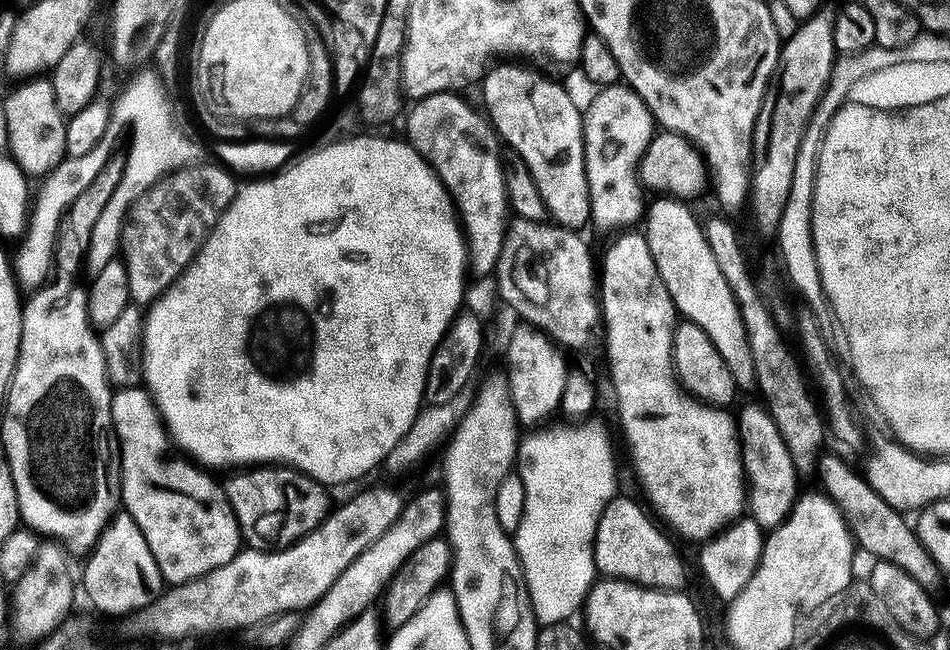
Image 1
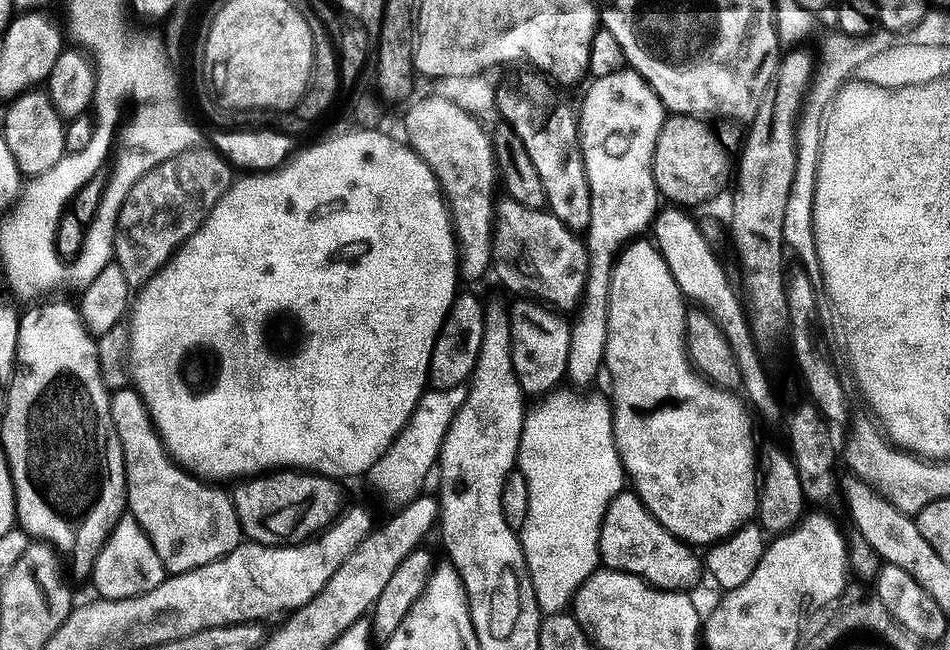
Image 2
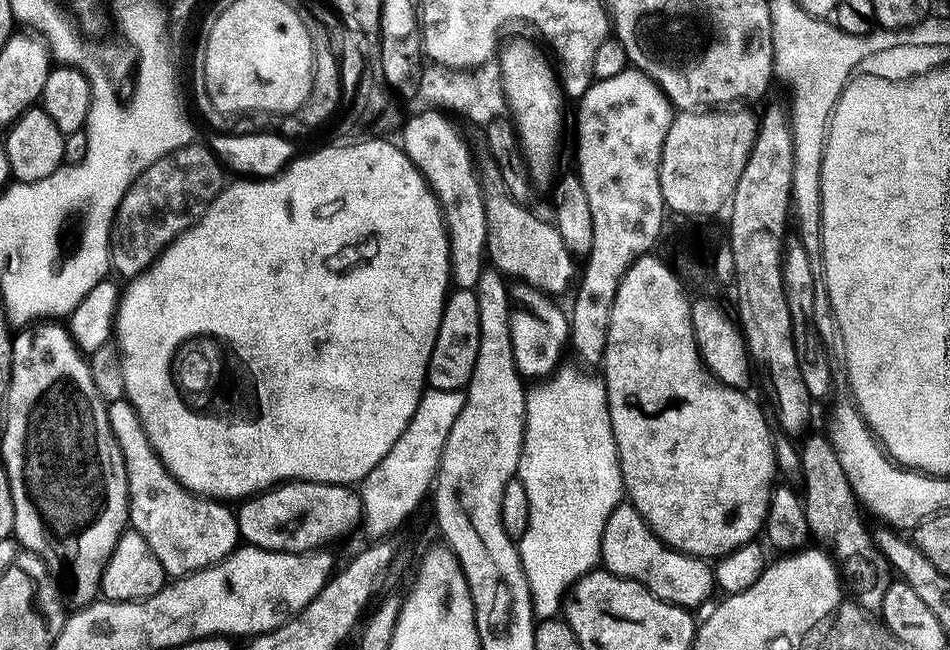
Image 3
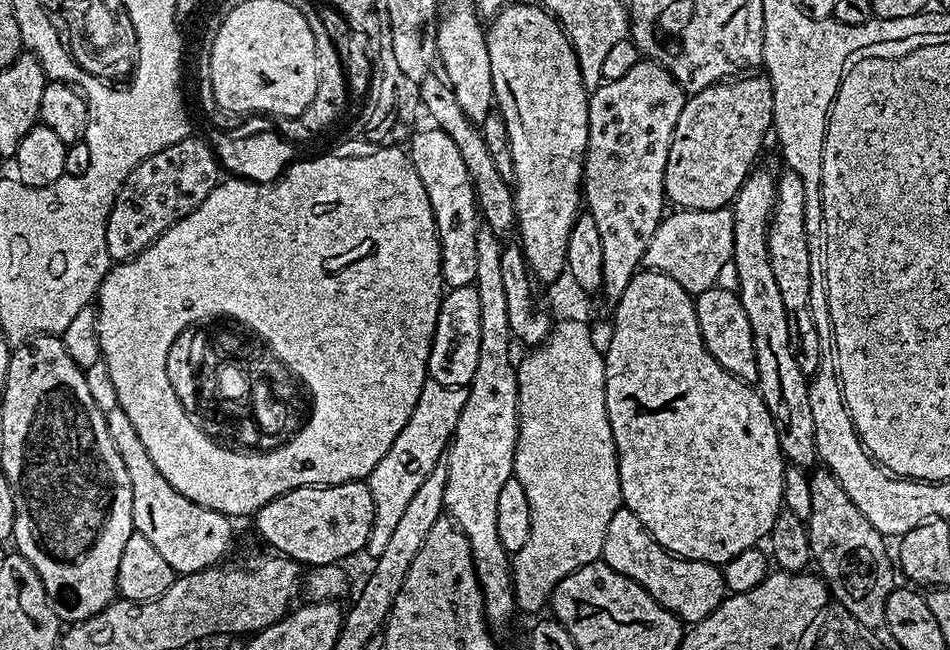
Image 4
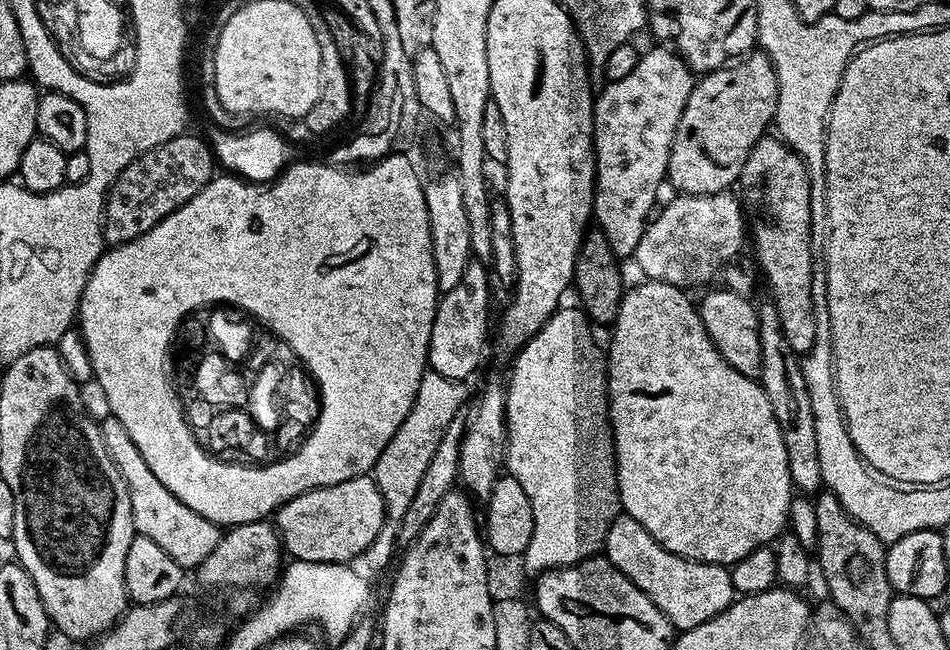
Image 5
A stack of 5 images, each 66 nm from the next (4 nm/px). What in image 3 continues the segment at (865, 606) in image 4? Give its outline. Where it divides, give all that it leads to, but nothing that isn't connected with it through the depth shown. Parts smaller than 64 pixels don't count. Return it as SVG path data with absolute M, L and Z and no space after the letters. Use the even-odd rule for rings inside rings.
M827 435L811 436L803 441L805 444L800 448L800 461L804 471L802 499L811 539L825 540L828 543L826 548L836 565L836 571L840 573L843 591L847 595L849 592L852 595L849 597L870 614L879 613L882 598L886 598L890 583L889 562L876 545L875 535L871 531L868 533L868 528L860 517L862 505L857 500L841 463L838 462L834 446Z

